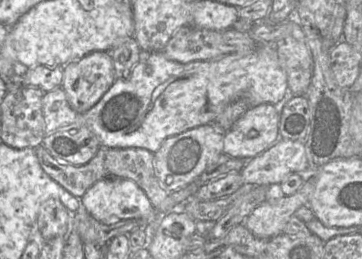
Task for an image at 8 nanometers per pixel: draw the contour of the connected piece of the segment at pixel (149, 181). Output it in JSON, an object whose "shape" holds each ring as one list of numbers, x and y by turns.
{"shape":[[42,145,36,148,36,155,46,174,79,199,96,182,109,177,119,177,134,181,145,192,157,210,169,194,168,191,161,187,156,176,154,153,144,148,108,148,101,146,88,163,80,166,56,160]]}

